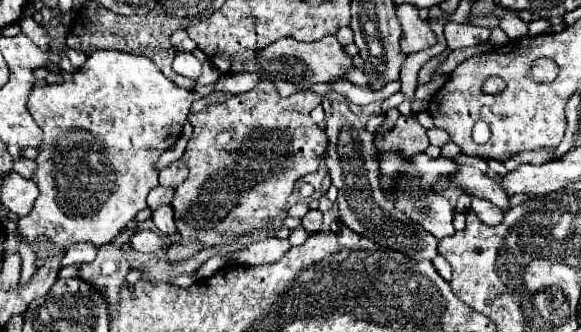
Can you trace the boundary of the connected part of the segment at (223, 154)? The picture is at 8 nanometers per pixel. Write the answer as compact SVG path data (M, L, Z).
M263 79L247 93L233 95L225 103L209 105L203 111L189 115L193 133L185 147L185 155L181 157L189 167L189 175L183 185L175 189L171 201L181 241L167 249L167 261L181 263L203 249L235 243L241 235L253 233L255 229L269 229L271 221L285 209L295 181L315 173L325 155L327 135L309 115L321 101L323 97L313 91L299 91L283 99L275 91L275 85L269 79Z

